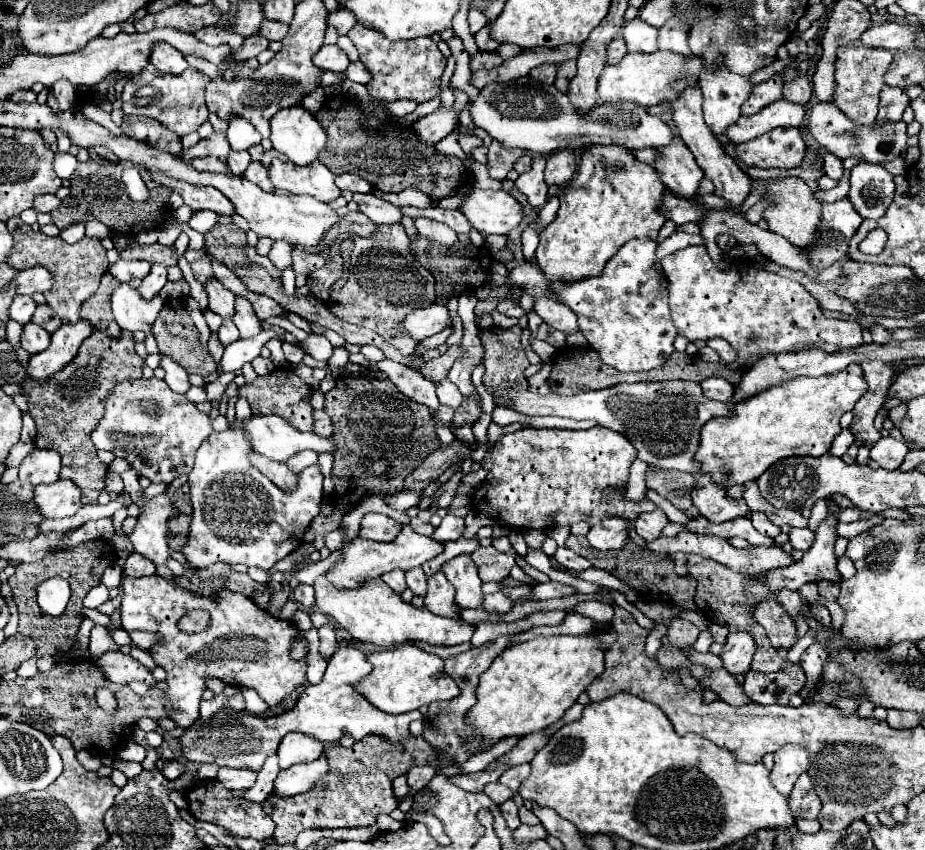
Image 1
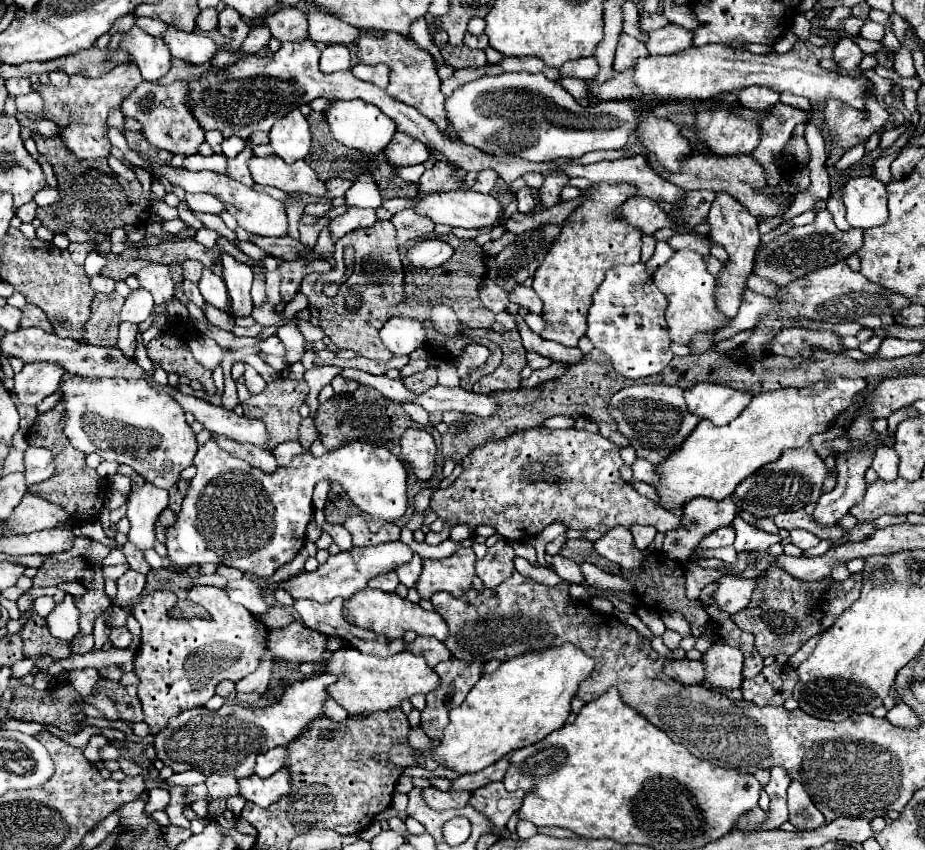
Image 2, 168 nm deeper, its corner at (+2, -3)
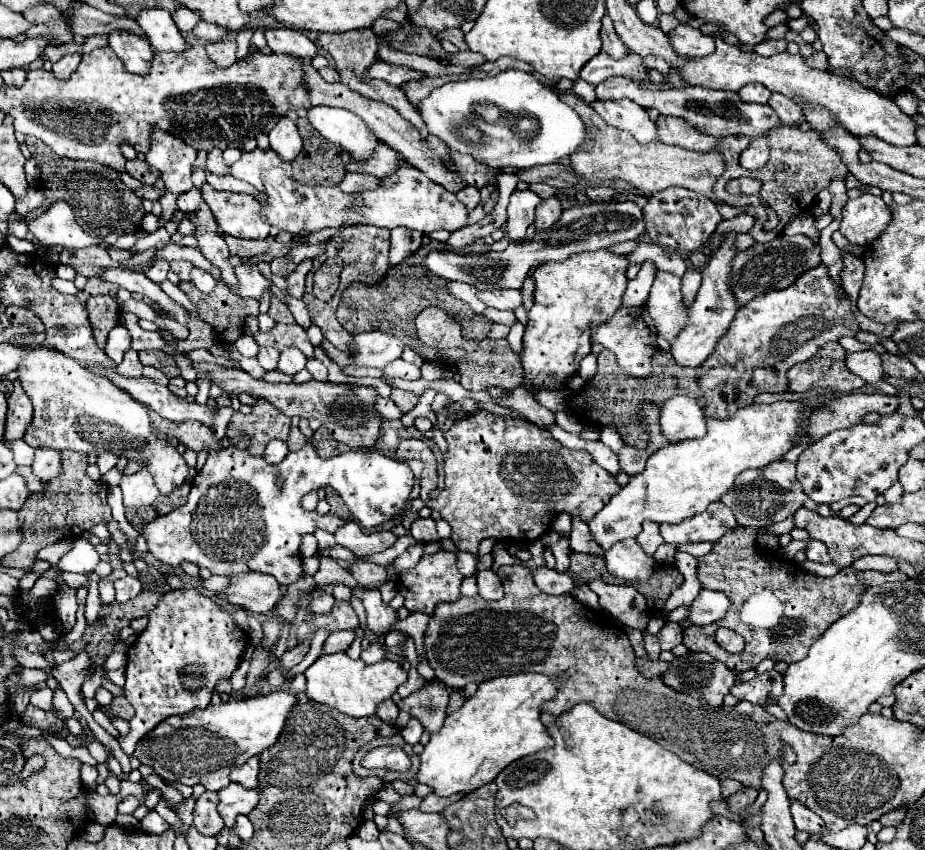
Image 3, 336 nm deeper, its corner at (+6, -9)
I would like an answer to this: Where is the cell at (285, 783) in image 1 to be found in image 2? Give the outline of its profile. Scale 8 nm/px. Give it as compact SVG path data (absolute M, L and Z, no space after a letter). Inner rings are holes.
M279 769L267 779L259 779L255 775L239 779L239 795L259 807L267 807L275 803L289 789L289 773Z

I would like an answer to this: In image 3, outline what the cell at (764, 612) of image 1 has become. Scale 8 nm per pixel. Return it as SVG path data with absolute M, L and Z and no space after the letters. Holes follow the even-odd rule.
M735 527L723 535L713 551L699 559L699 581L705 589L717 589L729 595L731 607L719 623L705 627L689 627L683 631L683 645L689 651L705 651L715 659L725 661L731 671L755 669L763 659L773 661L801 661L811 643L819 639L829 625L859 605L859 597L869 583L881 585L885 581L905 581L907 575L901 571L879 573L879 571L853 571L851 567L841 569L835 577L817 577L797 569L791 561L777 551L769 553L755 543L755 531L751 527ZM717 627L729 627L745 639L745 649L739 655L728 654L715 642Z

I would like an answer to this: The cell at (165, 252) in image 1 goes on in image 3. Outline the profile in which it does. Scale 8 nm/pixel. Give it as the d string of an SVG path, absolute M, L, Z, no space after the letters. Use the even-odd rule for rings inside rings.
M91 277L87 279L87 285L83 291L79 291L79 301L85 303L89 297L93 295L115 295L119 291L119 285L115 283L109 283L109 281L103 281L101 277Z

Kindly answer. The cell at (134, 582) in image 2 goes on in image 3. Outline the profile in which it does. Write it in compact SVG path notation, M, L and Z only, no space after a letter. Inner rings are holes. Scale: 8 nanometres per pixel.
M123 577L119 581L115 581L115 593L117 593L117 603L125 603L133 597L137 597L141 593L141 581L135 577Z

